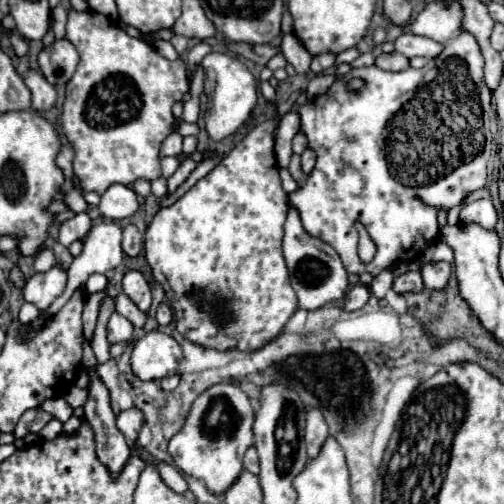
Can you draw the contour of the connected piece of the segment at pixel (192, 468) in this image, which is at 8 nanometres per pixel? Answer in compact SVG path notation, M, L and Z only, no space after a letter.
M212 385L194 401L182 431L170 441L170 455L176 467L190 477L204 479L214 495L222 495L242 473L244 451L252 445L252 421L254 409L238 385Z

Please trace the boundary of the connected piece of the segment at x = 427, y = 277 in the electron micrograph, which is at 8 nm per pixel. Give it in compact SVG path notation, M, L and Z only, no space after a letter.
M444 261L424 263L422 277L424 277L424 285L428 289L442 289L442 287L446 287L448 277L450 277L450 263L444 263Z

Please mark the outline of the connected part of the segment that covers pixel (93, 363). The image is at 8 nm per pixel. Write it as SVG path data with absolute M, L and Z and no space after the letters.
M83 337L82 365L86 369L96 368L97 366L97 361L96 358L94 357L90 342L88 342L84 337Z

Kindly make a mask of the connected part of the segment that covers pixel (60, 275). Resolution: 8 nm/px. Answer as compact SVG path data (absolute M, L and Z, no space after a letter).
M56 263L46 273L34 273L26 287L24 287L24 299L34 303L40 311L48 309L50 303L64 291L66 287L66 269Z

